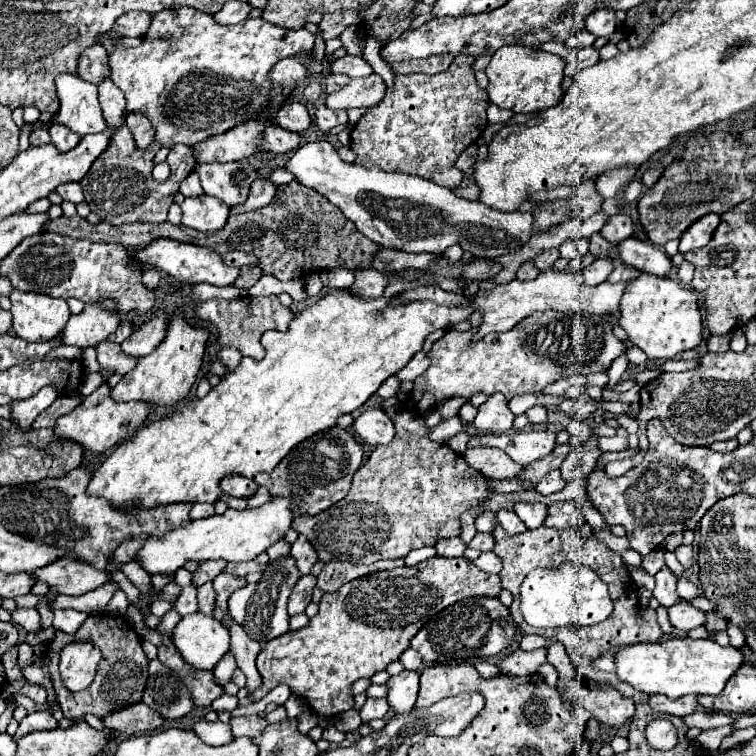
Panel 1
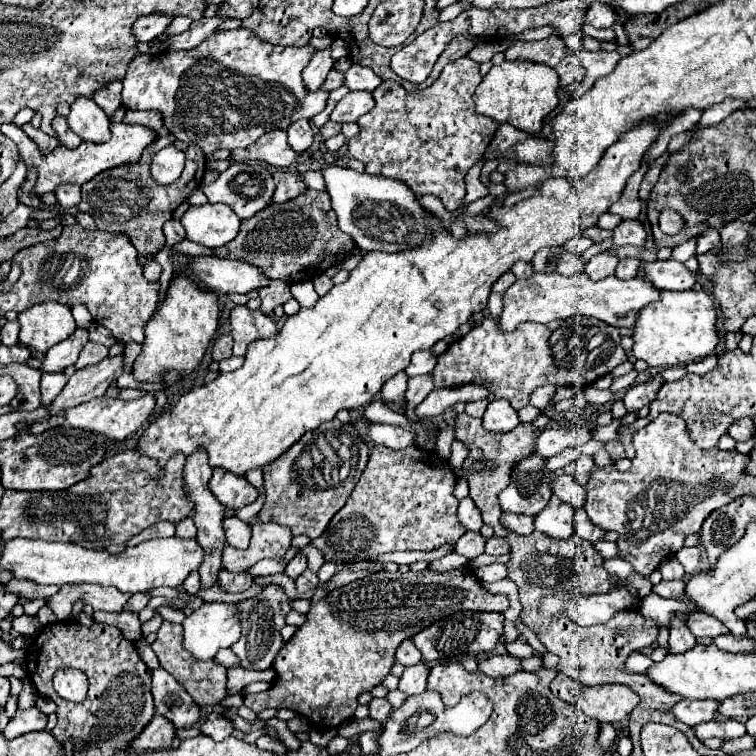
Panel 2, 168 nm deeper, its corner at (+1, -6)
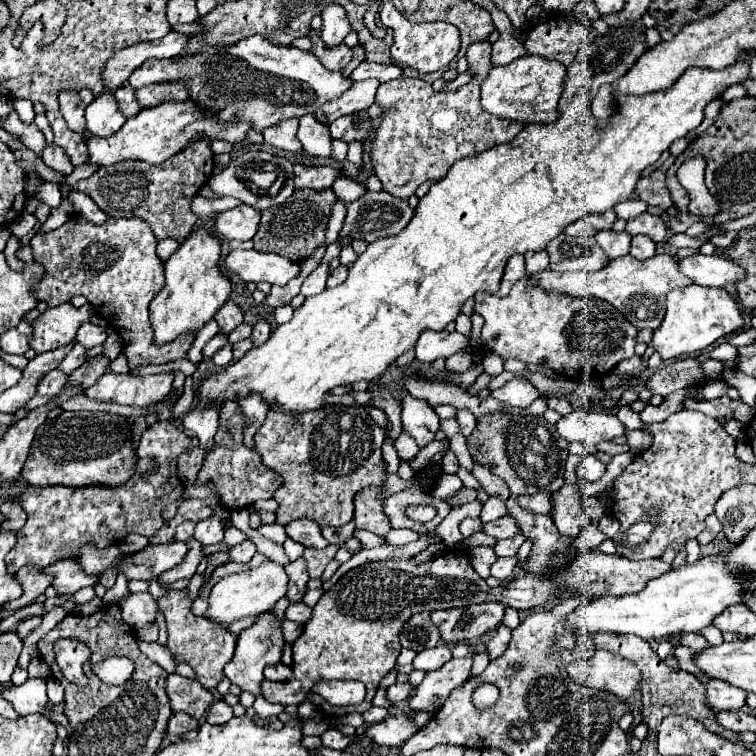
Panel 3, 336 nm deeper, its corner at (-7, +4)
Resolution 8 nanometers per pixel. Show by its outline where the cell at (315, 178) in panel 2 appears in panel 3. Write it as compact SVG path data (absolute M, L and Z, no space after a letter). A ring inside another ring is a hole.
M339 177L339 179L333 183L333 191L335 191L335 195L337 195L339 199L343 199L343 201L349 205L349 203L357 201L367 189L365 189L365 185L357 183L357 181L349 179L349 177Z

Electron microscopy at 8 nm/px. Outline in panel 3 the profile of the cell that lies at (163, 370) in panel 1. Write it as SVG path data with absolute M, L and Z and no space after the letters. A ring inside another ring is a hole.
M199 227L179 245L179 249L165 261L165 287L155 295L151 301L151 325L155 329L155 343L163 345L179 337L187 331L199 331L213 315L223 307L223 303L229 299L231 293L231 281L221 273L219 269L219 257L221 257L221 239L215 237L207 227Z

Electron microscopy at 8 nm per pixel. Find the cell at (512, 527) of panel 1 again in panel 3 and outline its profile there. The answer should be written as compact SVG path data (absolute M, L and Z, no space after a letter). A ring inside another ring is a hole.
M537 493L537 495L521 495L519 497L519 505L523 509L529 509L537 515L545 515L551 511L551 501L547 493Z

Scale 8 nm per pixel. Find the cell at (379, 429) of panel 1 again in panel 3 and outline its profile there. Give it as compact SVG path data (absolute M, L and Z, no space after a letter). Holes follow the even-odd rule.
M407 391L399 393L403 399L403 431L407 431L419 447L429 445L439 431L439 417L435 409L421 399L411 397Z

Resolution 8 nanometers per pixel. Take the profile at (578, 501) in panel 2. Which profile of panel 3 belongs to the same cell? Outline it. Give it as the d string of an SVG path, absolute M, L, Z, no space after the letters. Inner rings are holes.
M587 455L581 459L577 467L577 475L587 481L597 481L605 473L605 463L601 463L595 455Z

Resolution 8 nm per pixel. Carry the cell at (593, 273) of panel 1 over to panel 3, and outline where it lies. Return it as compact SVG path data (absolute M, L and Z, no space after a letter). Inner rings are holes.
M605 229L605 231L599 231L599 233L597 233L597 243L603 247L603 251L605 251L611 259L617 259L617 257L629 253L631 235L625 233L625 231L615 233L615 231L611 231L611 229Z

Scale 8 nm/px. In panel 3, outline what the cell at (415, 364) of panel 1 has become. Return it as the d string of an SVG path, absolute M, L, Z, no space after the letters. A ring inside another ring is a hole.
M425 331L421 333L419 341L417 341L417 347L415 347L415 353L417 353L417 361L421 363L431 363L439 357L447 359L451 357L453 353L465 349L469 345L469 337L453 331Z

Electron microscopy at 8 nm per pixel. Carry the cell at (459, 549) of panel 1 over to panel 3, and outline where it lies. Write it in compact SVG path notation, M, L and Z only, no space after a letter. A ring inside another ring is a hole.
M501 517L497 521L491 521L491 523L485 523L483 525L483 533L495 537L495 539L507 539L507 537L513 537L517 533L521 533L517 529L517 523L513 521L513 517Z

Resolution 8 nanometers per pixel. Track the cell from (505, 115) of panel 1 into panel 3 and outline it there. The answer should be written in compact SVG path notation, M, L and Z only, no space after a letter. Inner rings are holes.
M639 21L623 27L609 27L609 31L599 35L595 41L599 41L599 45L583 45L573 65L567 67L557 121L549 125L525 125L513 141L457 161L449 169L447 177L433 183L429 193L419 199L413 219L399 235L383 237L367 245L365 253L351 265L349 277L343 285L307 297L305 303L295 309L293 319L279 325L267 343L251 349L243 359L231 363L225 371L205 379L201 383L199 405L209 401L235 401L237 395L245 397L255 391L261 393L269 405L279 403L285 413L303 413L321 409L323 399L329 395L327 391L333 387L351 385L361 379L379 379L401 353L415 347L423 329L443 331L445 325L461 313L463 303L477 291L485 289L487 293L497 293L503 269L511 255L541 251L569 223L591 211L603 213L617 203L627 201L635 191L643 169L653 165L675 139L685 137L701 125L705 105L723 95L731 85L741 85L751 77L749 63L743 59L721 71L687 69L677 83L665 91L653 91L639 97L615 95L617 113L605 127L597 127L597 121L589 111L597 89L623 77L649 49L649 45L645 41L645 27Z

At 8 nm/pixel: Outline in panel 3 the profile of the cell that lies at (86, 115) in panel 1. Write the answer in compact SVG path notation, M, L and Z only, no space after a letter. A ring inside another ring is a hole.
M109 93L97 97L91 105L87 105L85 119L87 119L87 129L95 137L109 137L117 133L127 121L119 111L115 97Z

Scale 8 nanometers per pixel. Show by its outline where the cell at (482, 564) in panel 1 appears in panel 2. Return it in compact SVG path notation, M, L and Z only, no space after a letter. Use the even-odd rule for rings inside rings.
M491 563L485 565L481 569L481 581L483 583L493 583L493 581L501 581L507 577L507 567L503 563Z

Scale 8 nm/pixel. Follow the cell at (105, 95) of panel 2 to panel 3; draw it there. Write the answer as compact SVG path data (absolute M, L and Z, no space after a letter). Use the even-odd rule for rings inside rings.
M123 85L113 95L115 95L119 109L125 117L135 117L141 111L141 105L137 105L137 99L135 99L135 89L131 89L129 85Z

